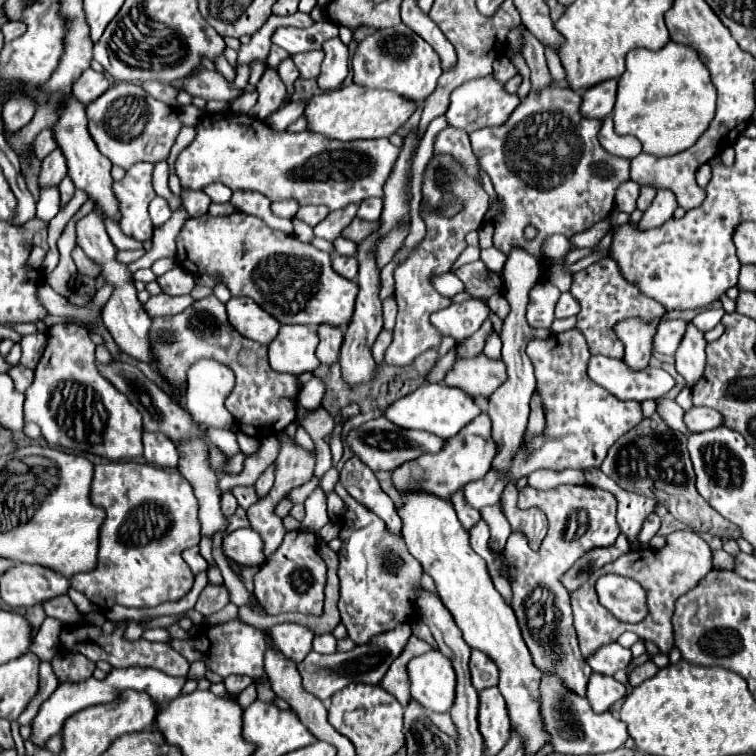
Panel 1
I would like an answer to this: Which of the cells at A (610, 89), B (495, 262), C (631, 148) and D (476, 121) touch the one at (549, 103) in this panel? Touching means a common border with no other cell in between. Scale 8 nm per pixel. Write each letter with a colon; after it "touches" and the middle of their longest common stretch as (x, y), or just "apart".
A: touches (586, 116)
B: touches (499, 249)
C: touches (605, 149)
D: touches (496, 125)

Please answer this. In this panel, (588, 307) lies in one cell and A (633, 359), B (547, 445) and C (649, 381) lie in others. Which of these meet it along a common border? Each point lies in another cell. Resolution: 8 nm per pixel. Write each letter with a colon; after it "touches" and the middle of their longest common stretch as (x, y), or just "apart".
A: touches (626, 318)
B: touches (585, 339)
C: touches (607, 356)

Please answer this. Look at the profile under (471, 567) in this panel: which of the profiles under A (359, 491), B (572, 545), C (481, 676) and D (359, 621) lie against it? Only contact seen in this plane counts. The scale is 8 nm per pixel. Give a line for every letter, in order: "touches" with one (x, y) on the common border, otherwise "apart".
A: touches (401, 522)
B: touches (524, 640)
C: touches (490, 659)
D: touches (412, 554)

